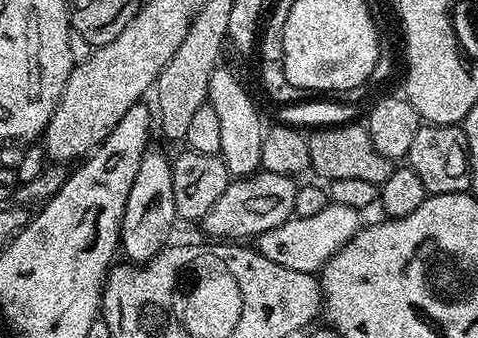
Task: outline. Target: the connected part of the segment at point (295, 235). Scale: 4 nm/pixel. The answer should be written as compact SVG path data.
M328 203L325 210L308 216L295 216L273 230L265 230L257 237L257 250L269 262L285 266L285 270L301 270L318 274L360 230L361 212L349 206Z

